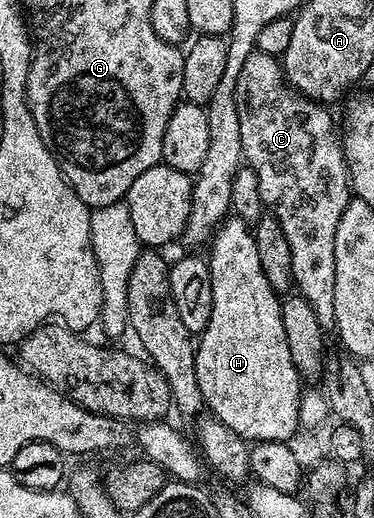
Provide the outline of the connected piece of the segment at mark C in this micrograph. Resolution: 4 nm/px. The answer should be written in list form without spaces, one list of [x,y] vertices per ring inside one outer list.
[[[254,52],[242,64],[242,72],[238,72],[238,84],[236,85],[236,103],[238,104],[238,124],[242,128],[242,152],[244,162],[258,176],[258,192],[264,201],[267,213],[273,214],[286,232],[286,240],[290,244],[290,256],[292,257],[292,276],[295,289],[306,300],[310,300],[310,308],[318,315],[318,324],[326,332],[335,331],[334,320],[334,232],[338,232],[338,220],[342,220],[342,212],[346,212],[346,204],[350,200],[350,179],[348,176],[348,161],[344,159],[344,147],[338,130],[332,127],[332,118],[327,114],[325,107],[319,102],[312,102],[306,95],[293,90],[284,76],[284,68],[281,59],[274,54],[262,54]]]

